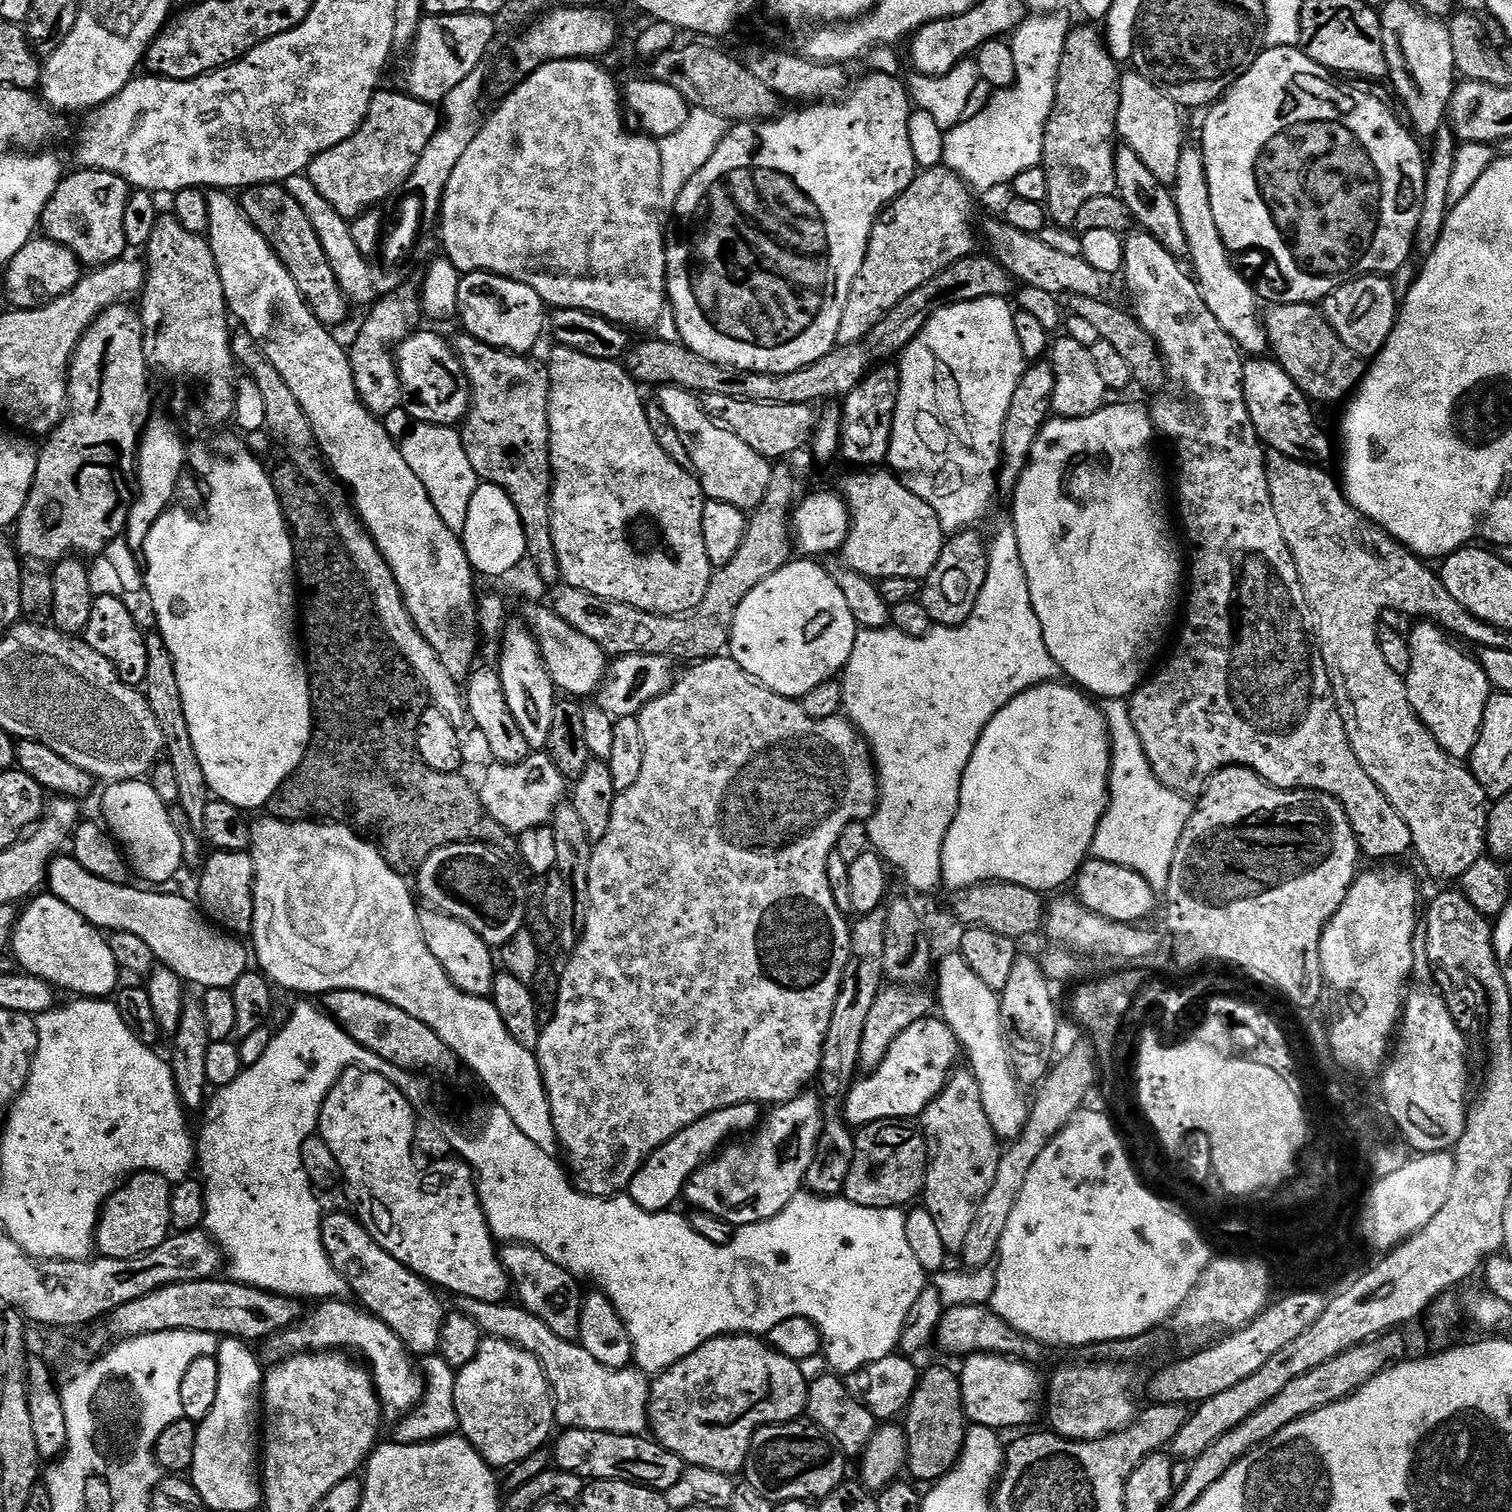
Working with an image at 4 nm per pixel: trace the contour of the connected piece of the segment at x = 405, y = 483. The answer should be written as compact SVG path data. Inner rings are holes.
M212 190L207 193L207 197L210 226L206 239L214 254L214 262L218 262L218 274L222 278L222 290L226 290L229 313L234 317L235 323L237 320L240 323L237 325L250 333L254 342L258 342L274 370L282 374L286 386L290 386L294 398L298 398L298 406L302 406L302 414L306 414L312 427L319 455L326 461L331 475L341 485L346 486L360 520L374 538L390 570L394 570L394 578L398 578L398 586L410 610L410 618L414 618L418 630L422 630L422 638L426 638L426 642L434 646L442 666L446 666L446 670L453 677L467 677L477 663L477 633L472 633L468 627L471 624L473 627L474 624L478 595L476 596L475 590L472 589L474 569L468 560L461 537L452 532L446 522L442 522L426 486L422 486L418 474L410 470L406 458L400 452L400 444L392 441L391 434L384 429L385 421L373 416L361 402L354 382L349 349L345 345L343 348L332 337L335 335L328 327L318 322L318 318L302 298L290 270L286 270L278 254L274 254L270 242L266 242L266 238L262 238L262 234L254 230L250 218L246 218L240 208L239 199L228 190Z

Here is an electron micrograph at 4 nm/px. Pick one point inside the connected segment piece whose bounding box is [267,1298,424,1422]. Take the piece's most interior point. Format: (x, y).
(334, 1325)

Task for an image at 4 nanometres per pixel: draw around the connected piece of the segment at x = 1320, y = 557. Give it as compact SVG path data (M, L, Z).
M1273 451L1267 453L1266 463L1268 466L1268 489L1270 490L1270 498L1274 502L1274 514L1278 514L1278 526L1282 526L1282 534L1286 538L1288 549L1292 552L1292 557L1298 570L1298 578L1302 582L1302 590L1306 594L1306 602L1312 611L1314 643L1320 650L1322 662L1328 668L1328 677L1332 683L1332 694L1336 698L1336 708L1340 711L1340 717L1346 726L1346 734L1348 735L1350 746L1354 750L1358 762L1362 762L1362 770L1366 770L1366 774L1370 774L1370 778L1378 786L1378 790L1382 790L1382 794L1386 794L1390 806L1394 806L1394 810L1398 810L1402 822L1406 822L1406 826L1410 826L1412 852L1414 856L1420 859L1421 866L1436 880L1459 881L1460 877L1466 874L1466 870L1470 870L1470 866L1474 866L1474 862L1478 862L1478 858L1485 855L1488 847L1488 810L1490 801L1486 790L1482 790L1482 786L1474 778L1471 767L1465 766L1461 761L1454 760L1451 756L1448 756L1446 750L1442 750L1442 746L1438 746L1438 742L1430 734L1430 730L1426 725L1414 714L1414 710L1408 701L1407 683L1401 677L1392 675L1390 666L1386 666L1386 662L1382 658L1382 650L1378 650L1377 630L1380 627L1379 618L1383 612L1392 609L1396 613L1402 613L1404 616L1414 620L1427 620L1437 623L1449 635L1460 640L1464 638L1476 644L1475 647L1478 648L1502 649L1507 647L1507 633L1501 628L1484 623L1470 615L1463 606L1459 605L1451 597L1450 592L1446 590L1445 584L1441 582L1439 573L1435 569L1430 570L1428 568L1430 566L1421 557L1413 555L1408 548L1398 543L1384 529L1378 527L1371 520L1365 520L1363 514L1345 498L1343 487L1338 483L1337 477L1335 480L1330 473L1323 472L1323 467L1302 460L1291 460Z

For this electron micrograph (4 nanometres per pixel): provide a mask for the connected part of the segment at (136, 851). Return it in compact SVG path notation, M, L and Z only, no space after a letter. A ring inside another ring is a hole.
M122 780L107 785L104 792L103 823L120 845L133 873L152 886L164 886L184 868L182 837L170 822L169 805L159 798L151 783L144 780Z

